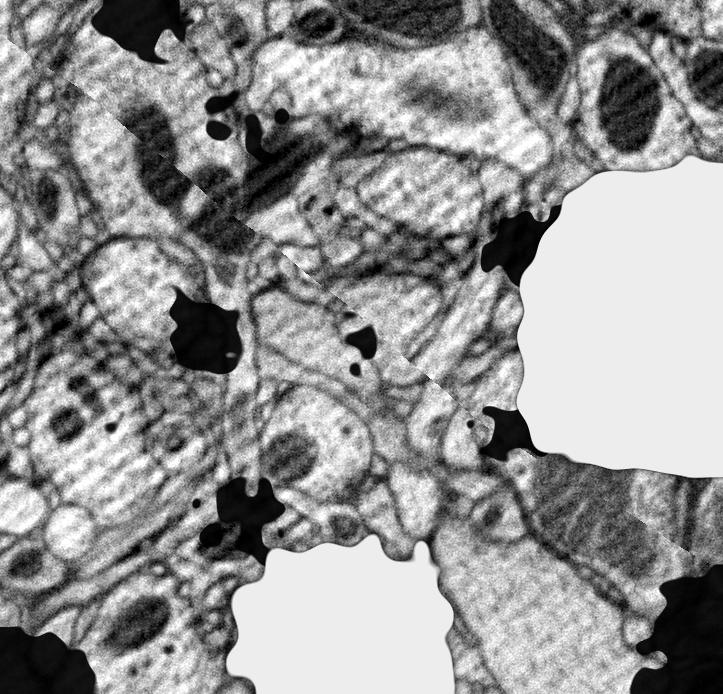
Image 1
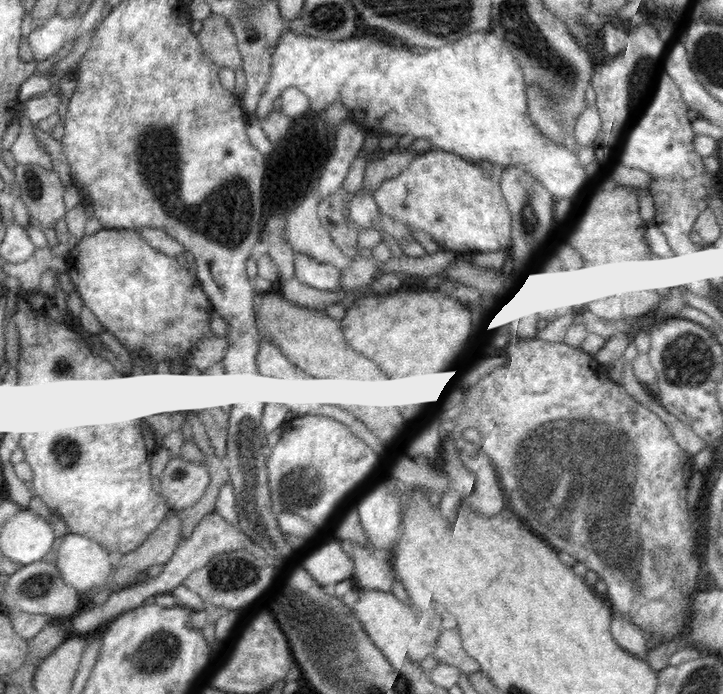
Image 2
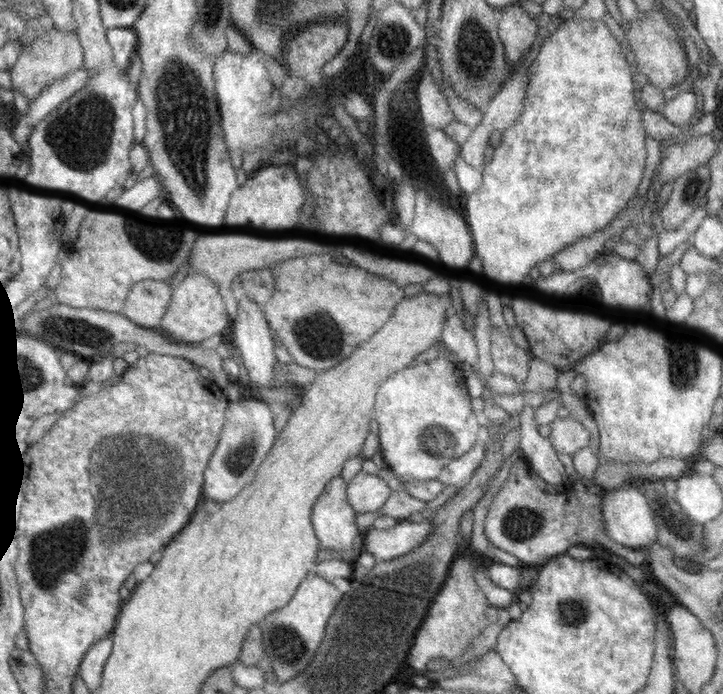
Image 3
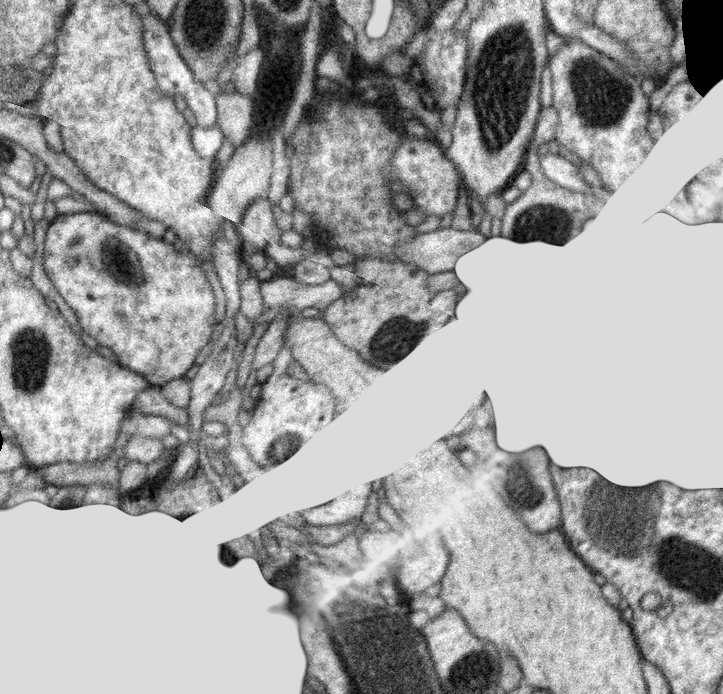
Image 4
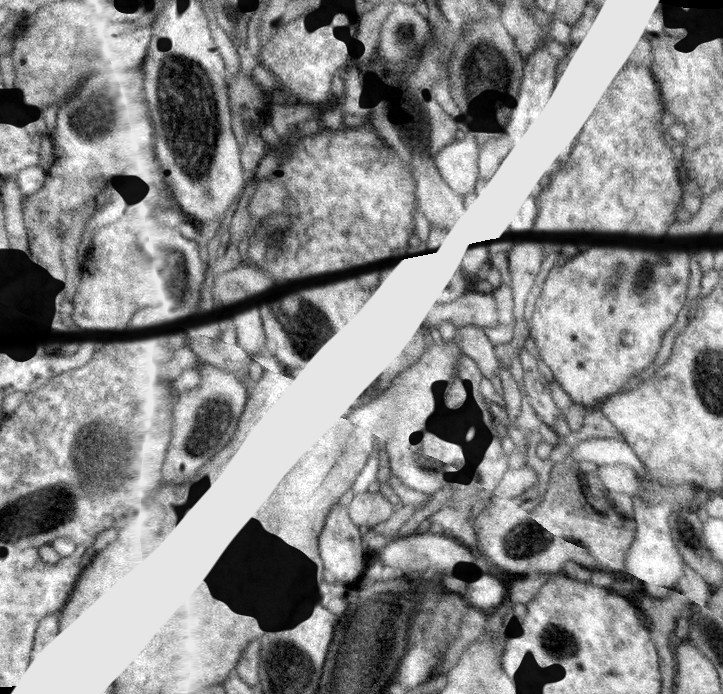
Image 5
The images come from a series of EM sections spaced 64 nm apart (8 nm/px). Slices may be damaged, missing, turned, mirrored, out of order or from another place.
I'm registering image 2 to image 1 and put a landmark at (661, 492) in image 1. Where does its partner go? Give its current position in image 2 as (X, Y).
(666, 491)

